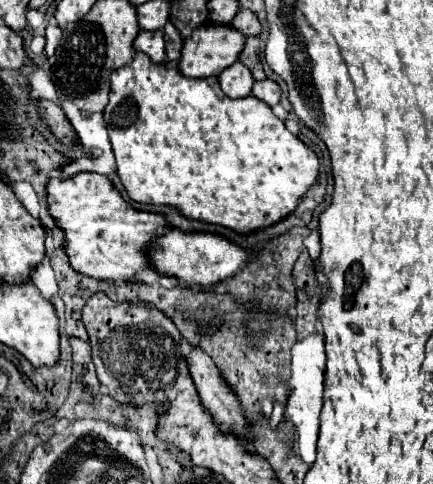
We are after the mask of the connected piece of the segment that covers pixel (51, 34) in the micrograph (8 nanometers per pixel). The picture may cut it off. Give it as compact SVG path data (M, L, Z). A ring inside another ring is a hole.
M50 20L48 28L46 28L46 50L44 50L44 54L46 54L48 58L54 54L54 50L56 50L56 46L58 46L60 36L62 36L62 30L58 28L58 24L56 24L54 20Z

